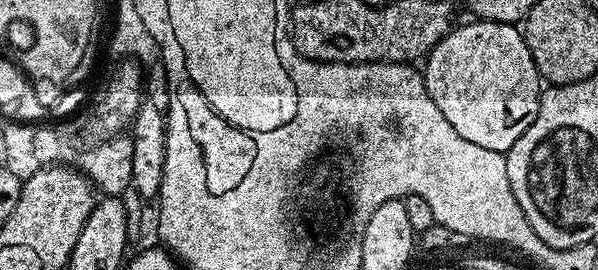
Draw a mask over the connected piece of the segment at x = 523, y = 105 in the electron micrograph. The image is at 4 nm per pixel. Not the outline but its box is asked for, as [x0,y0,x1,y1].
[422,19,542,153]

